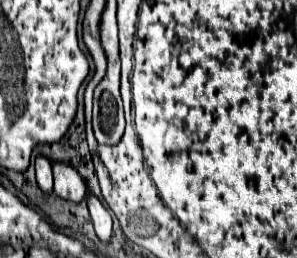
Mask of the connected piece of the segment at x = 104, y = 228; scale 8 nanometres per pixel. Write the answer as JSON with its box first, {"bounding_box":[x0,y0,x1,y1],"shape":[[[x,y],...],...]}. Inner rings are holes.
{"bounding_box":[86,194,112,242],"shape":[[[88,194],[86,202],[88,202],[90,218],[92,218],[92,224],[94,224],[94,230],[96,230],[98,238],[108,242],[110,236],[112,236],[112,218],[110,218],[108,210],[104,208],[102,200],[98,196],[94,196],[94,194]]]}

